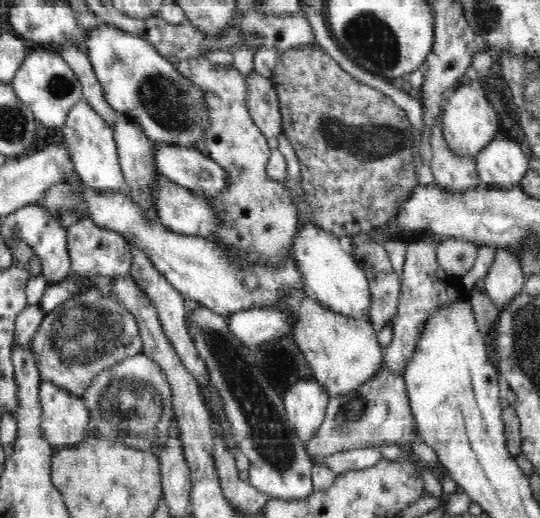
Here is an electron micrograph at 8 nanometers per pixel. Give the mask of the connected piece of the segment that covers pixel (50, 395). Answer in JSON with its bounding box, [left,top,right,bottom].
[38,381,93,450]

